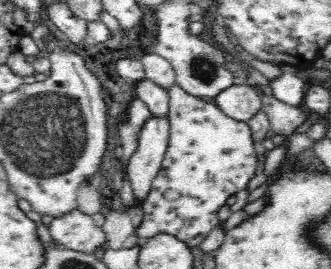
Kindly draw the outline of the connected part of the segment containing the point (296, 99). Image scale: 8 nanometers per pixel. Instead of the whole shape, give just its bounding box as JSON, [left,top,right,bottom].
[267,65,309,105]

